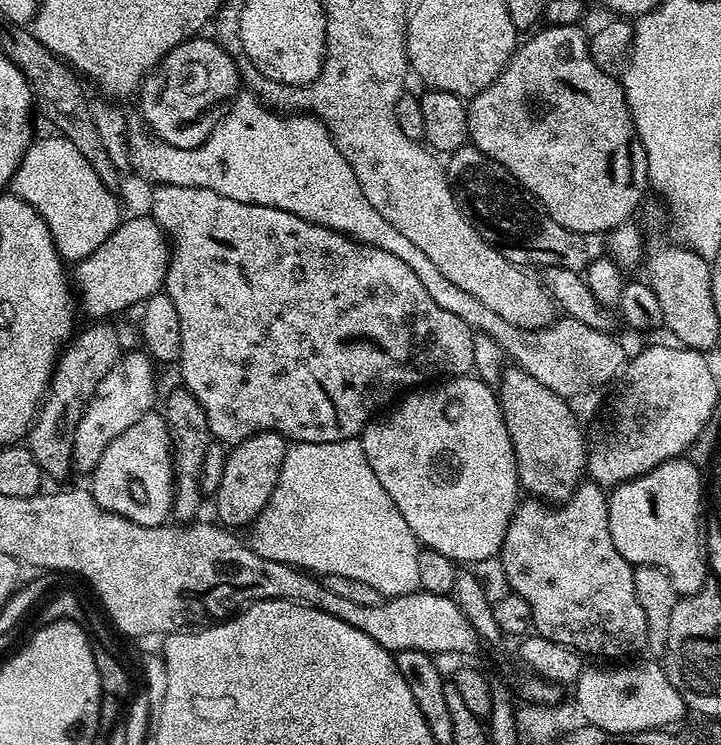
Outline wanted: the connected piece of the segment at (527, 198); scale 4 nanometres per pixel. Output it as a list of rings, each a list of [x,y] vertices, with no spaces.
[[[463,146],[447,157],[446,171],[449,181],[454,182],[458,189],[458,203],[463,208],[464,215],[476,227],[482,239],[490,247],[498,249],[510,263],[531,266],[536,270],[562,266],[566,270],[583,273],[587,269],[590,259],[588,244],[584,241],[587,239],[581,233],[566,230],[566,226],[554,222],[547,210],[540,207],[529,192],[524,191],[524,187],[517,182],[514,174],[510,174],[510,170],[506,170],[506,166],[494,162],[494,158],[482,154],[482,150]]]

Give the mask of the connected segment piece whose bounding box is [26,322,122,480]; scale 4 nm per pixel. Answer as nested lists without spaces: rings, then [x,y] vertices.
[[[96,322],[93,328],[85,332],[77,331],[70,343],[61,351],[56,367],[52,369],[52,378],[48,381],[47,393],[37,411],[31,428],[28,429],[26,447],[34,454],[34,462],[38,462],[41,473],[45,477],[53,476],[56,480],[64,480],[68,471],[73,471],[72,435],[81,412],[94,394],[98,382],[106,378],[106,374],[115,366],[122,355],[120,336],[111,328],[111,323]]]

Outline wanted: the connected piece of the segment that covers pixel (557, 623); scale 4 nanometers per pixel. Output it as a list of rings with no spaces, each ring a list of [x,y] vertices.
[[[581,482],[576,485],[576,493],[559,506],[535,498],[524,499],[516,505],[516,513],[508,523],[498,557],[505,570],[509,589],[530,602],[533,629],[542,638],[564,644],[588,658],[628,658],[632,656],[631,652],[643,653],[648,642],[646,614],[642,614],[638,598],[634,598],[633,565],[618,554],[614,538],[610,538],[605,489],[595,482]]]

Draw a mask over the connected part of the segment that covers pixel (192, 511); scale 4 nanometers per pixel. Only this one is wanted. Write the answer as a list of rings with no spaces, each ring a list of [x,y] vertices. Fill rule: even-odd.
[[[177,386],[165,398],[162,415],[168,424],[168,433],[172,436],[174,491],[171,515],[180,519],[177,521],[192,522],[197,519],[196,511],[199,510],[200,499],[202,499],[200,475],[202,474],[202,462],[206,458],[206,446],[214,443],[210,422],[206,422],[206,410],[202,410],[202,402],[198,402],[198,398],[194,398],[194,394],[190,394],[190,390],[183,386]]]

